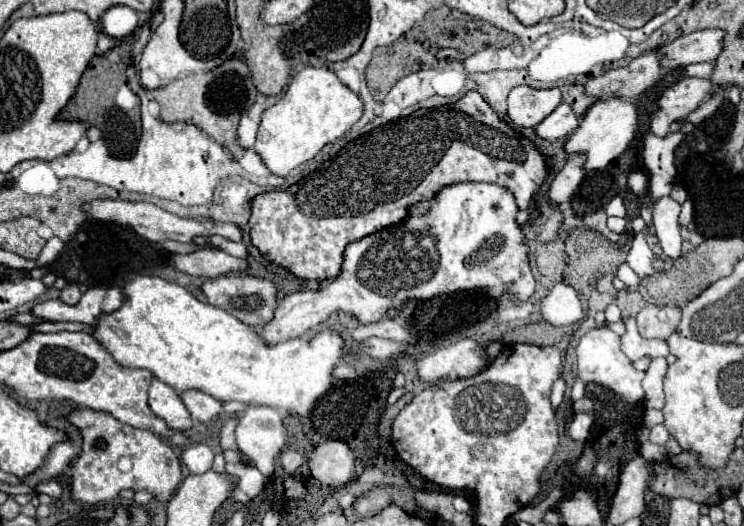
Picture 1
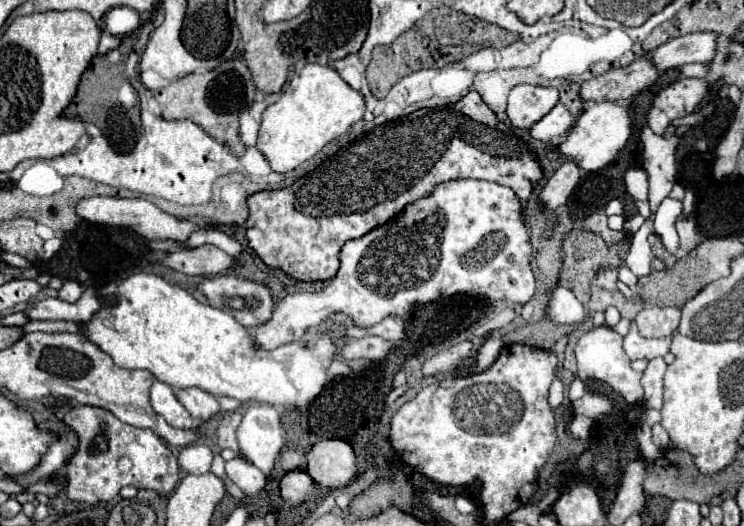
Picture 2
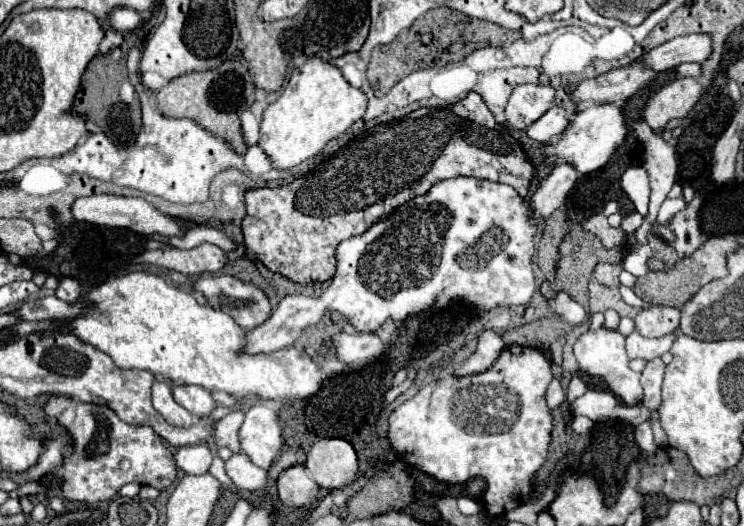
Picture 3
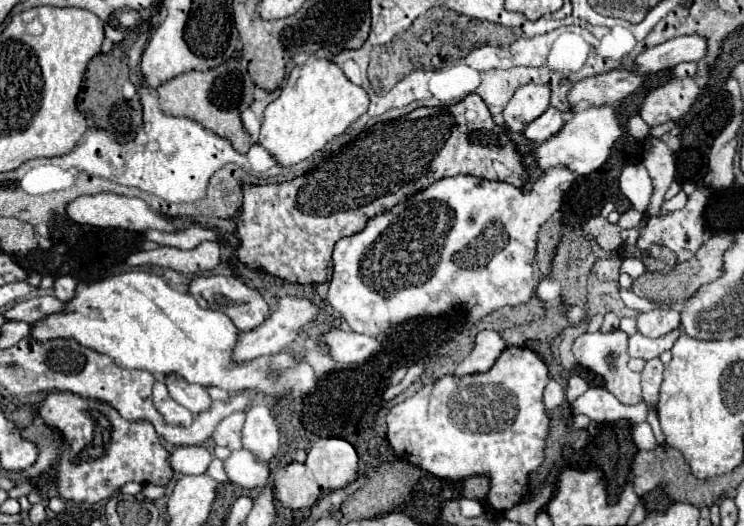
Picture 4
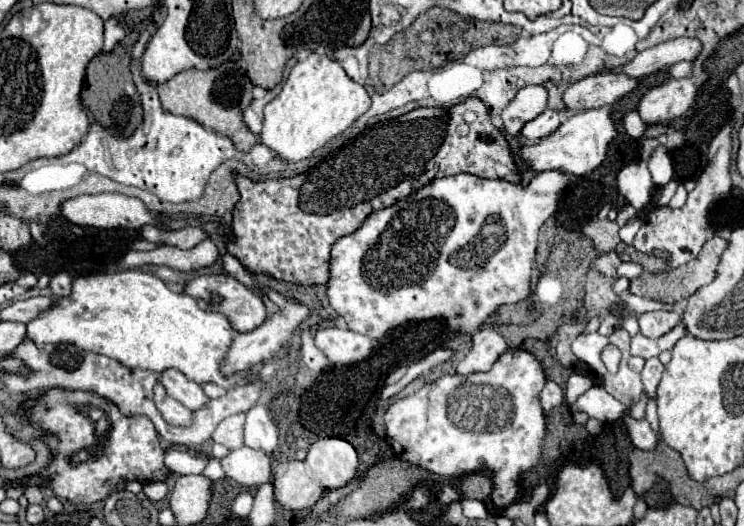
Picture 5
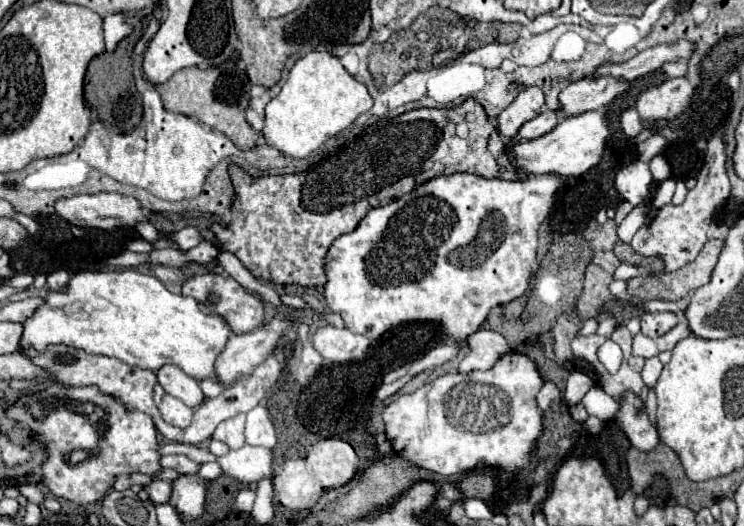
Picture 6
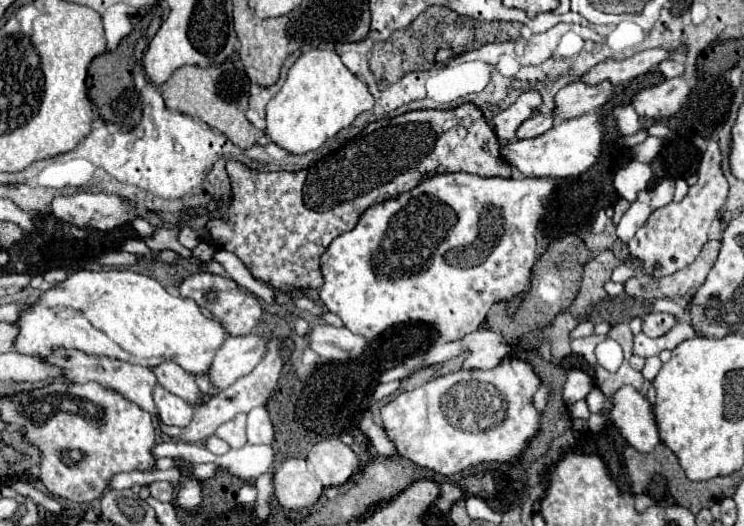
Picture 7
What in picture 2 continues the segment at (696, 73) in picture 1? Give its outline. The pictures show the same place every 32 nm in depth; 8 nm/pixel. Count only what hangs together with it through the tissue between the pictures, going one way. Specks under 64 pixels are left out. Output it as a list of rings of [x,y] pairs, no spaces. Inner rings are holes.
[[[684,64],[680,68],[682,76],[692,76],[692,78],[704,78],[706,76],[706,66],[704,64]]]

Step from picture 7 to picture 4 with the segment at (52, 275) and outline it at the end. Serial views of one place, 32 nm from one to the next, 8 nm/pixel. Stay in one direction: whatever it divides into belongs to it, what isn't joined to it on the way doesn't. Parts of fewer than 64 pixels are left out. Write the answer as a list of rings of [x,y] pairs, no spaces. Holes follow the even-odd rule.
[[[68,274],[56,276],[54,280],[54,296],[58,300],[70,300],[74,296],[74,288],[76,288],[76,280]]]

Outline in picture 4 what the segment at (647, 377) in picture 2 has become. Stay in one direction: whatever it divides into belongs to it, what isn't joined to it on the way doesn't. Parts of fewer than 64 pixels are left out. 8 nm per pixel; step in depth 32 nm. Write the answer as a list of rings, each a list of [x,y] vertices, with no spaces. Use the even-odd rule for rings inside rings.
[[[660,358],[648,360],[642,370],[642,390],[644,390],[644,400],[648,406],[658,404],[658,388],[662,382],[662,372],[664,372],[664,364],[660,362]]]

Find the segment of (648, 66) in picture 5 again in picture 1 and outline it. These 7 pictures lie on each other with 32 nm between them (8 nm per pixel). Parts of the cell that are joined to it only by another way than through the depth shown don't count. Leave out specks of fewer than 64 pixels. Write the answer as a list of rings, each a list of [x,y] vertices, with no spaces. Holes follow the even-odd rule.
[[[698,30],[660,46],[656,52],[660,52],[660,64],[664,64],[664,68],[712,62],[722,50],[722,38],[722,30]]]

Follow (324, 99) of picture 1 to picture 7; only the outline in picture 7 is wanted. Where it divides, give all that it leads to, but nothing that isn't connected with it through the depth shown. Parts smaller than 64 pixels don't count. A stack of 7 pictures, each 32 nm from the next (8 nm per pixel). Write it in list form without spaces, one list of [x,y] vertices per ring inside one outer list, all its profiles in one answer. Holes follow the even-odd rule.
[[[312,48],[292,64],[282,90],[266,106],[266,134],[272,142],[292,154],[320,148],[328,138],[350,126],[360,112],[372,110],[374,96],[368,86],[352,74],[334,50]]]

